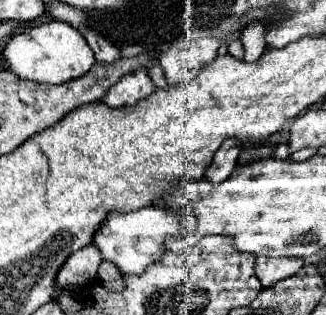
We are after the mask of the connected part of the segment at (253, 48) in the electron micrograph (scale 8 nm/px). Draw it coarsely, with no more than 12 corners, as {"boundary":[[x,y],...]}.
{"boundary":[[250,22],[240,32],[244,60],[265,51],[265,26]]}

